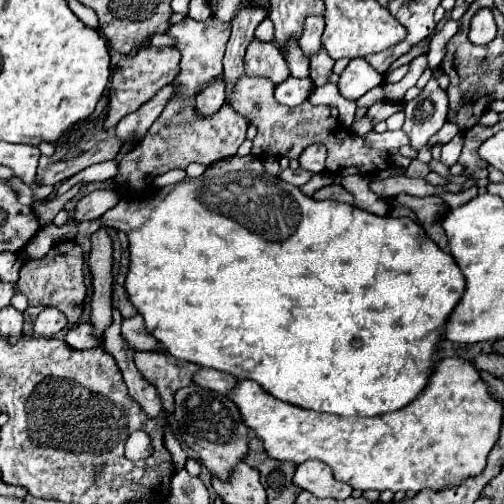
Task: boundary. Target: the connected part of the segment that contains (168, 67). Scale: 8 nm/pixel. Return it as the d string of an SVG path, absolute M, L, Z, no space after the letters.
M142 46L134 56L124 56L116 68L112 68L112 80L110 80L110 104L108 114L104 118L104 130L114 130L116 124L136 108L140 108L144 102L148 102L156 90L162 90L162 86L168 86L172 78L178 74L178 62L180 52L176 48L154 48L154 46Z

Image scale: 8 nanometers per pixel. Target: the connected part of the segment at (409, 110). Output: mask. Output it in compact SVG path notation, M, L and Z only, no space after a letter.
M434 78L426 84L418 98L404 102L404 126L402 132L410 138L410 146L420 150L446 122L448 94L438 86Z

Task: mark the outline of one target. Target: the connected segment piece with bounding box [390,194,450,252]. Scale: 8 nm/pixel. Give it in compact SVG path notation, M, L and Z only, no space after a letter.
M398 194L392 200L392 206L408 206L416 218L422 222L428 238L432 236L432 240L442 248L442 250L450 250L448 248L448 238L444 234L442 228L442 218L444 218L444 200L440 196L410 196L410 194Z

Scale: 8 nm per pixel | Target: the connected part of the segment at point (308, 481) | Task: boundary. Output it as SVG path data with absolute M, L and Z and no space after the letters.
M306 460L298 464L292 482L302 490L312 492L316 498L344 500L352 494L352 488L346 482L336 482L330 466L320 460Z

